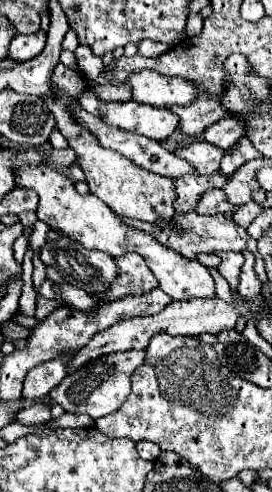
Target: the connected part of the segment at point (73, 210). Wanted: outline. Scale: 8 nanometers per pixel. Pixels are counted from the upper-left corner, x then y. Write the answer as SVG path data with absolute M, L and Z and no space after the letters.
M39 165L39 167L19 167L17 169L17 187L25 187L25 189L33 189L39 195L39 207L37 207L37 217L41 221L45 221L49 227L61 231L63 235L67 235L69 239L75 239L77 243L85 245L87 249L97 249L103 251L107 255L111 255L113 259L117 259L119 255L125 255L127 251L135 251L139 253L147 267L151 269L151 273L157 277L159 287L173 299L207 299L207 297L215 297L215 281L209 273L209 269L205 265L201 265L197 259L185 259L183 255L175 253L173 249L163 247L161 243L157 243L149 233L127 227L127 223L123 223L99 197L87 193L87 195L79 195L73 187L73 183L59 173L57 169L51 169L47 165Z

